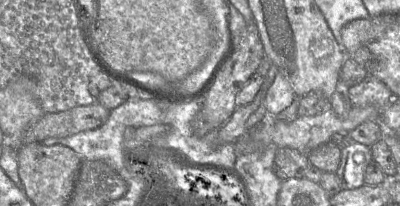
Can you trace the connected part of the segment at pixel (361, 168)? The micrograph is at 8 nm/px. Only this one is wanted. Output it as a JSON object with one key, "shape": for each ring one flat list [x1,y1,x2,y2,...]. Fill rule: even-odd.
{"shape":[[350,143,342,147,341,163,336,172,343,190,359,188,364,184,364,174,373,161,370,147,360,143]]}

